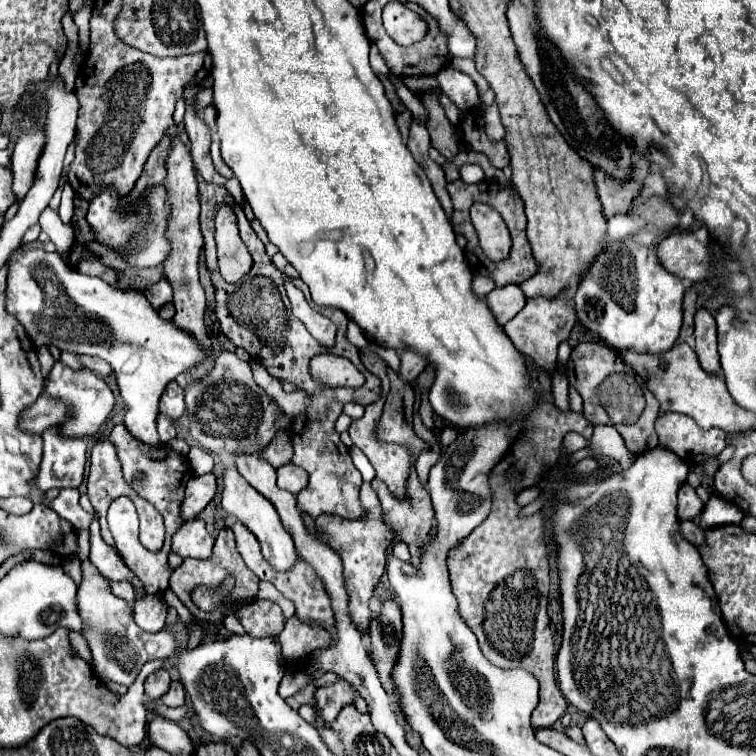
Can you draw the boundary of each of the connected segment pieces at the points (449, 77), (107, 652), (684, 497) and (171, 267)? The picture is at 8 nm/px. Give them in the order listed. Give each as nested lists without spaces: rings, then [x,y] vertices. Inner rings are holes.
[[[447,65],[439,73],[435,73],[435,77],[439,81],[441,91],[455,101],[459,111],[480,107],[481,102],[477,87],[468,75],[453,69],[451,65]]]
[[[83,561],[83,583],[77,591],[77,599],[79,615],[87,623],[87,631],[83,633],[83,637],[89,641],[93,653],[93,669],[99,679],[129,687],[147,661],[167,659],[173,655],[173,651],[179,653],[181,645],[171,631],[163,629],[159,633],[145,633],[137,627],[137,623],[133,621],[131,605],[127,605],[123,599],[117,599],[109,591],[107,579],[101,577],[91,561]]]
[[[685,483],[681,489],[679,489],[679,507],[677,507],[677,517],[679,521],[687,521],[687,519],[695,519],[703,509],[703,503],[701,499],[697,497],[695,489]]]
[[[169,127],[167,133],[171,137],[171,149],[165,159],[165,169],[167,169],[167,205],[169,205],[169,225],[165,231],[165,237],[171,245],[171,253],[163,261],[165,277],[173,283],[173,303],[175,303],[175,317],[173,323],[179,325],[181,329],[189,331],[191,335],[197,337],[197,341],[203,341],[207,349],[211,349],[211,341],[207,337],[205,325],[203,325],[203,309],[205,309],[205,291],[199,283],[199,273],[197,273],[197,263],[199,263],[199,251],[203,247],[203,237],[199,231],[199,199],[197,199],[197,181],[195,181],[195,167],[193,159],[189,153],[189,147],[183,145],[179,139],[177,127]]]

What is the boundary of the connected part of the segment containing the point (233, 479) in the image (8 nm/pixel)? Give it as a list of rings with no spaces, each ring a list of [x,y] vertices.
[[[229,465],[225,467],[223,471],[223,493],[221,493],[221,503],[223,503],[223,509],[231,515],[235,515],[261,543],[261,551],[263,551],[263,557],[279,571],[285,571],[285,569],[291,569],[295,557],[297,557],[297,551],[295,551],[295,545],[293,545],[293,539],[291,535],[283,529],[281,521],[279,521],[279,515],[275,513],[275,507],[263,497],[259,495],[255,489],[251,489],[251,485],[247,485],[247,481],[243,481],[243,477],[239,477],[239,471],[235,469],[235,465]]]

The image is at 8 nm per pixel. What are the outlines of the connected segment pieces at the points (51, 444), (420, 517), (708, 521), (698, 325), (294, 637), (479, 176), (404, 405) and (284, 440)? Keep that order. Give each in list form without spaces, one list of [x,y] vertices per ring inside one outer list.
[[[51,427],[43,433],[43,443],[41,469],[31,485],[37,489],[79,487],[87,461],[85,439],[65,439]]]
[[[414,465],[411,468],[411,473],[407,483],[407,493],[409,493],[409,501],[395,501],[395,497],[389,493],[387,485],[375,478],[371,481],[379,501],[381,501],[381,509],[383,509],[383,519],[387,523],[387,527],[397,535],[401,537],[401,541],[407,543],[409,551],[411,551],[411,565],[419,565],[421,561],[421,549],[423,545],[427,545],[427,541],[431,541],[431,525],[433,525],[433,507],[431,507],[431,499],[429,499],[429,493],[427,489],[419,483],[419,478],[415,471]]]
[[[713,495],[701,513],[701,527],[707,529],[707,527],[717,527],[717,525],[727,525],[727,523],[741,523],[741,517],[743,517],[741,509]]]
[[[699,309],[695,315],[695,351],[699,363],[709,373],[719,373],[719,353],[717,353],[717,325],[707,309]]]
[[[291,617],[285,625],[285,629],[279,635],[279,641],[283,645],[283,657],[285,661],[301,659],[311,655],[317,647],[327,647],[327,633],[319,627],[311,627],[309,623],[301,623],[297,617]]]
[[[463,165],[461,167],[461,179],[464,183],[479,183],[485,179],[485,173],[481,171],[481,165]]]
[[[389,369],[391,391],[387,395],[387,405],[375,429],[375,437],[387,443],[405,443],[417,455],[425,445],[413,433],[413,411],[415,411],[415,393],[411,385],[403,385],[399,375]]]
[[[279,433],[277,439],[271,441],[269,449],[259,453],[259,457],[267,459],[267,463],[271,463],[275,469],[279,469],[281,465],[291,461],[291,453],[293,453],[293,445],[289,441],[289,435],[287,433]]]

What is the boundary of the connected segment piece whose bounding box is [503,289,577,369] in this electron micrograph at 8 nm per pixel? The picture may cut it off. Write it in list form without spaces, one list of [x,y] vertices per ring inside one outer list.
[[[563,289],[557,297],[539,297],[539,299],[527,299],[525,307],[515,315],[503,329],[507,337],[513,341],[513,345],[527,357],[531,357],[537,365],[545,369],[553,369],[557,363],[557,347],[561,341],[565,341],[577,323],[571,289]]]

